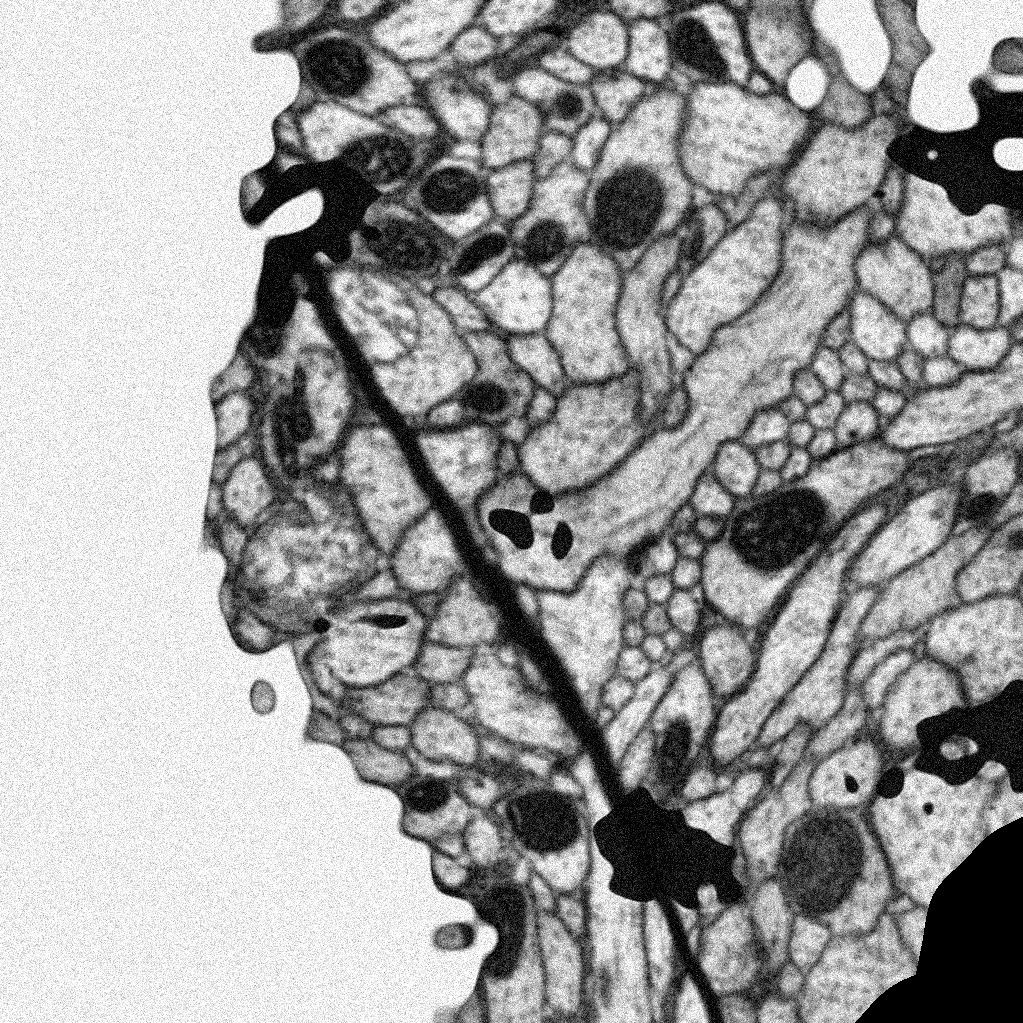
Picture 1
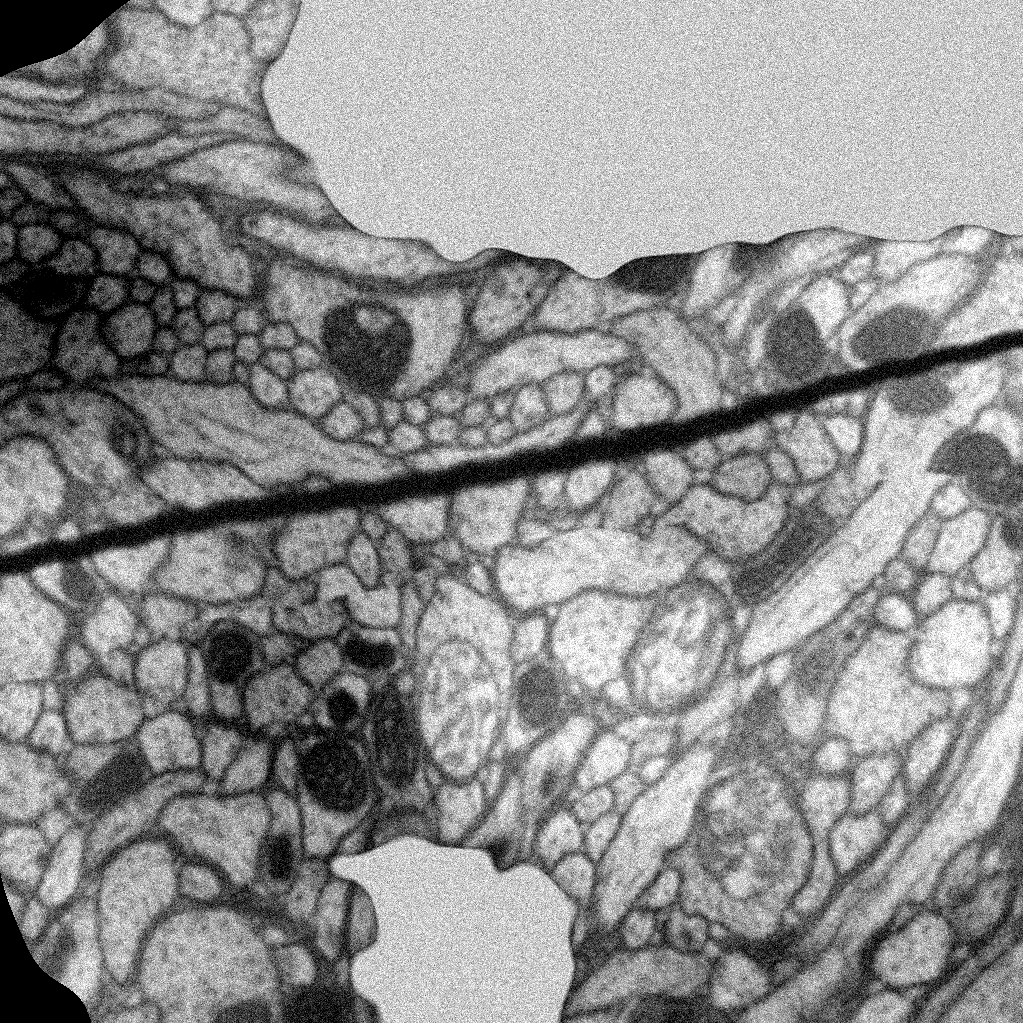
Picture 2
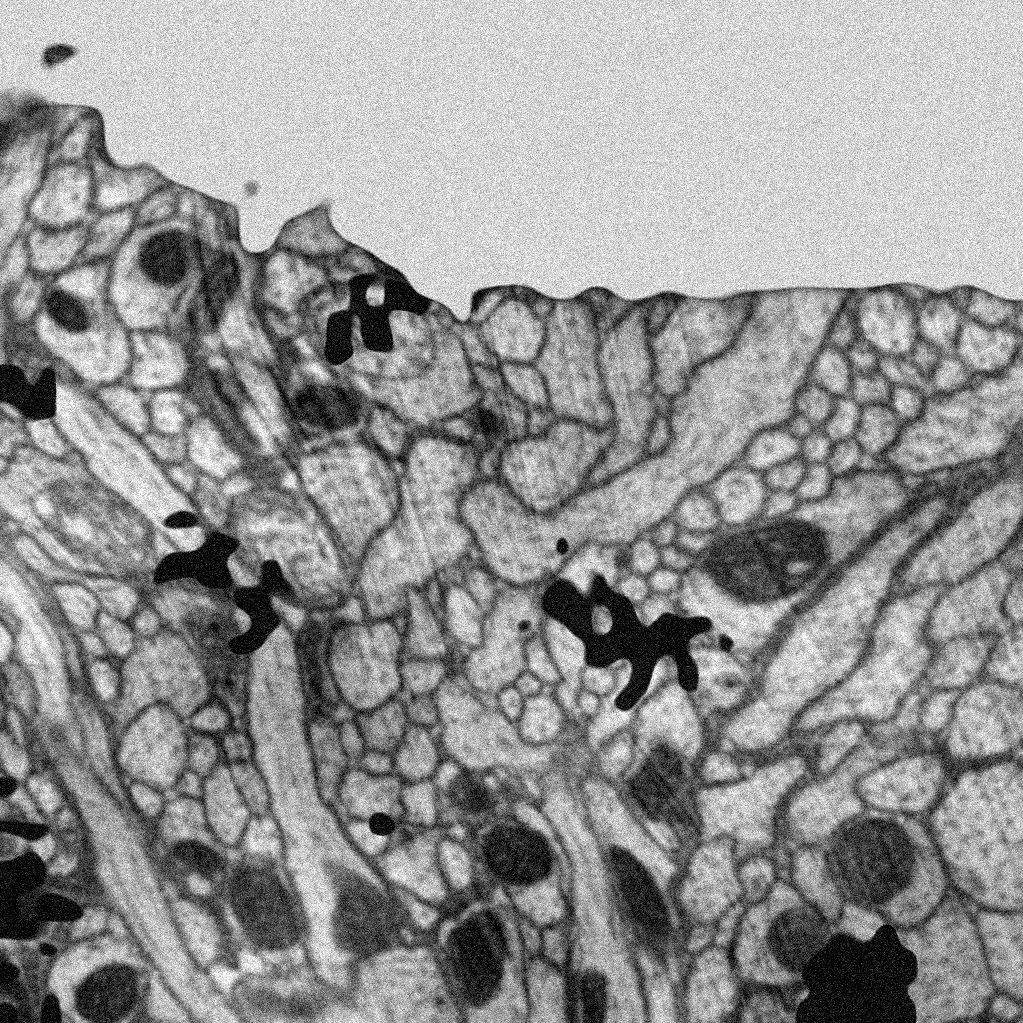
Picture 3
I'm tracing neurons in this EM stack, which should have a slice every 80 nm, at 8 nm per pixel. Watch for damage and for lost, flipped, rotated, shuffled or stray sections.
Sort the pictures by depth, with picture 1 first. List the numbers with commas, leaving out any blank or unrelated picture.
1, 3, 2

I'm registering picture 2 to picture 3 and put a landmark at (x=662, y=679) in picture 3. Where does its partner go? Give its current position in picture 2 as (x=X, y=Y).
(x=527, y=342)

